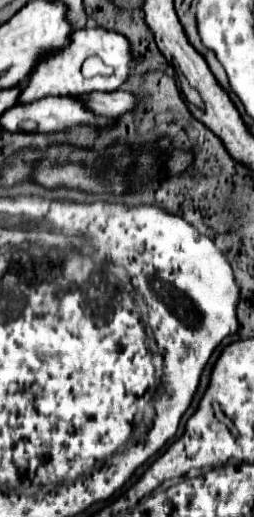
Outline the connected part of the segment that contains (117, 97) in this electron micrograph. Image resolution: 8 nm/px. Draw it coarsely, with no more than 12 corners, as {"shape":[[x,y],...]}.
{"shape":[[124,89],[76,97],[86,109],[118,117],[136,107]]}

